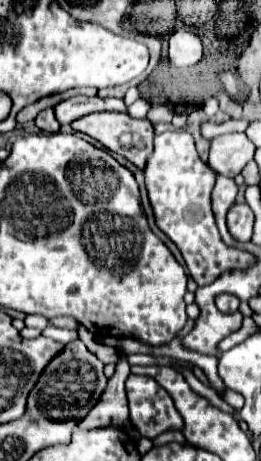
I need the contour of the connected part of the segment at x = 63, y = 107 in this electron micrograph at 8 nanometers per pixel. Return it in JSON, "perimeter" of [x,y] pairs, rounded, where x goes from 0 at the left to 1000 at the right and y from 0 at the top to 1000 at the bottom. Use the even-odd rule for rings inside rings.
{"perimeter":[[[272,210],[272,215],[249,215],[226,228],[211,228],[203,241],[211,241],[218,262],[234,271],[257,271],[257,267],[272,267],[318,249],[341,249],[356,241],[464,241],[464,245],[479,245],[487,228],[464,215],[433,215],[433,210],[410,210],[410,215]]]}

